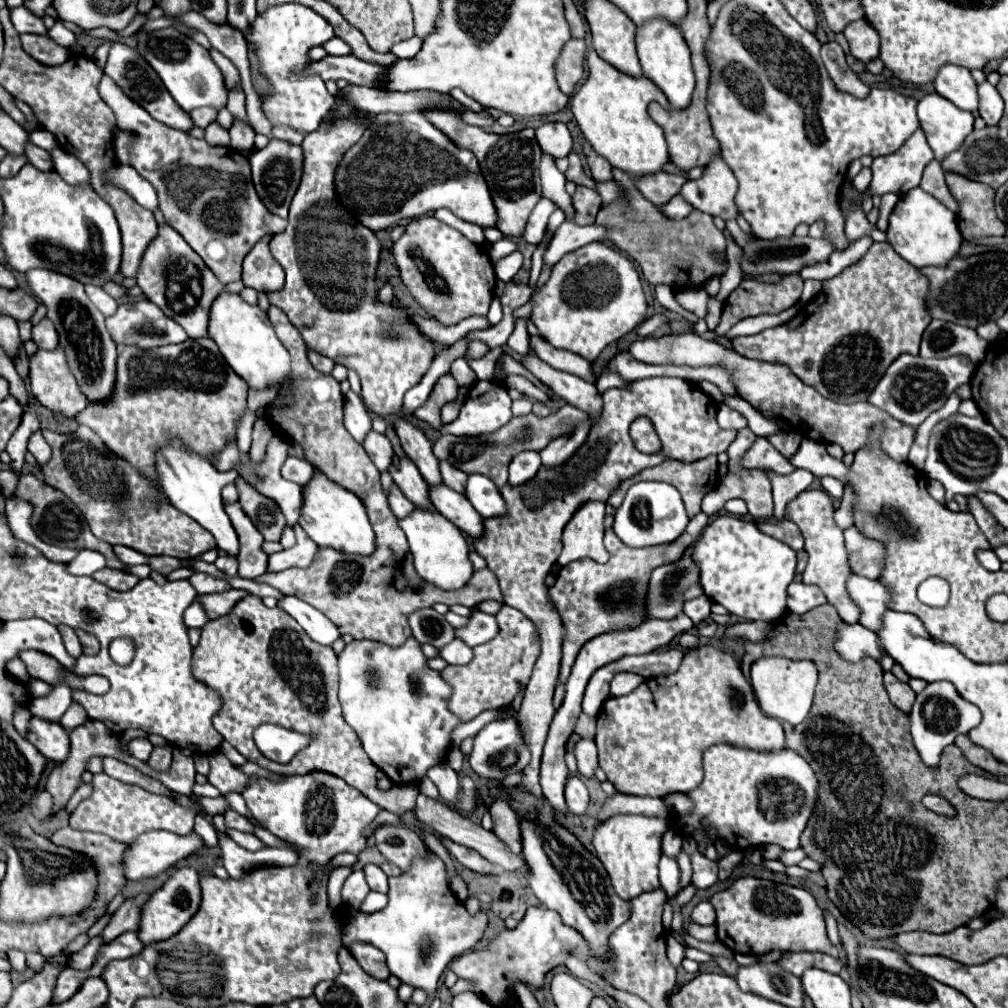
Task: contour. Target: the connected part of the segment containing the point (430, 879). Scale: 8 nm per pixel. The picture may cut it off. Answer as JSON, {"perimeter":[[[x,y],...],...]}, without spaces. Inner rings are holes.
{"perimeter":[[[428,851],[426,857],[416,857],[412,867],[398,877],[390,877],[388,905],[372,915],[352,911],[344,919],[342,941],[348,947],[354,941],[366,941],[386,955],[386,965],[402,983],[422,989],[428,997],[434,995],[438,979],[448,963],[472,949],[484,935],[488,915],[478,911],[470,915],[464,901],[450,891],[448,869],[444,861]]]}

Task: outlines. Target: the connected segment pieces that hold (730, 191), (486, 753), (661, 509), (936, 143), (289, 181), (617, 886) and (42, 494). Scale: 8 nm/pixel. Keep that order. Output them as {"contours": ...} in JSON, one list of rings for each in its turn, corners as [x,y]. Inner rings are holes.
{"contours":[[[[714,155],[712,161],[704,167],[704,173],[696,181],[686,181],[680,195],[696,209],[722,217],[724,221],[730,217],[738,217],[738,209],[734,205],[734,195],[738,191],[738,181],[734,173],[726,167],[722,155]]],[[[514,717],[506,721],[492,721],[486,727],[482,727],[480,733],[474,737],[474,747],[472,753],[468,755],[468,763],[472,771],[482,779],[494,779],[494,781],[500,781],[510,773],[522,771],[528,765],[528,761],[530,761],[530,753],[520,737],[520,729]],[[504,751],[516,753],[516,763],[508,769],[500,769],[490,763],[492,757]]],[[[642,481],[628,489],[624,503],[616,509],[614,531],[628,547],[652,547],[662,543],[672,543],[684,533],[688,525],[688,515],[676,487],[660,481]]],[[[938,93],[924,95],[918,101],[916,111],[920,129],[924,131],[926,141],[938,161],[956,151],[964,143],[966,135],[972,131],[972,113],[958,109]]],[[[272,139],[268,143],[268,147],[254,151],[250,155],[250,167],[252,167],[252,181],[254,181],[260,201],[266,205],[266,209],[270,213],[286,219],[290,201],[292,201],[292,197],[298,189],[300,177],[302,177],[302,147],[294,147],[290,143]]],[[[614,815],[608,821],[596,825],[594,849],[604,869],[610,875],[614,891],[630,901],[652,889],[662,889],[658,879],[658,859],[660,859],[660,837],[670,829],[668,819],[642,817],[642,815]]],[[[22,475],[20,481],[18,481],[18,487],[12,495],[8,495],[6,499],[22,499],[22,501],[28,501],[34,505],[34,513],[32,513],[32,527],[36,531],[36,535],[46,541],[46,543],[56,543],[58,547],[76,547],[76,549],[92,549],[92,551],[98,551],[106,557],[106,565],[110,569],[118,569],[118,565],[122,565],[114,551],[112,551],[112,545],[96,539],[92,533],[90,533],[90,527],[84,519],[84,515],[80,515],[80,509],[64,495],[60,493],[58,489],[46,485],[44,481],[36,479],[34,475]]]]}

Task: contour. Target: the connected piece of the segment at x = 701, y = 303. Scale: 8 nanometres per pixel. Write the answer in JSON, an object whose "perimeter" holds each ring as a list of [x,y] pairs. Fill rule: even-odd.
{"perimeter":[[[704,289],[698,291],[680,291],[676,295],[676,301],[690,313],[694,313],[696,317],[704,319],[706,317],[706,301],[708,301],[708,293]]]}

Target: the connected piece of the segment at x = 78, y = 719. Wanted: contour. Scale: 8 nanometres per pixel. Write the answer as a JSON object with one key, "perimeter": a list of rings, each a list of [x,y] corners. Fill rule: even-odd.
{"perimeter":[[[72,703],[70,707],[68,707],[68,711],[62,715],[62,719],[60,719],[60,725],[66,729],[66,731],[72,731],[76,725],[80,725],[80,723],[84,723],[88,717],[86,717],[86,713],[82,711],[82,705],[78,705],[78,703]]]}

